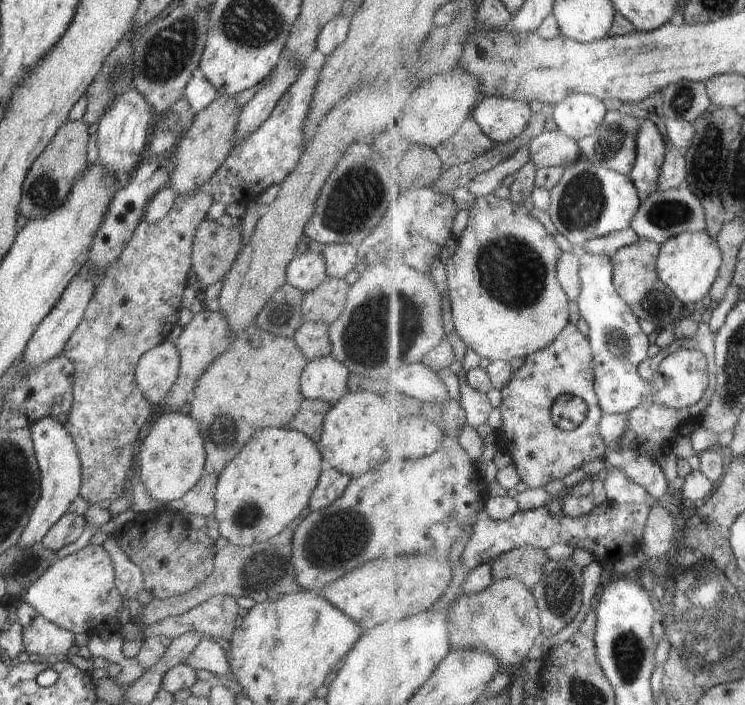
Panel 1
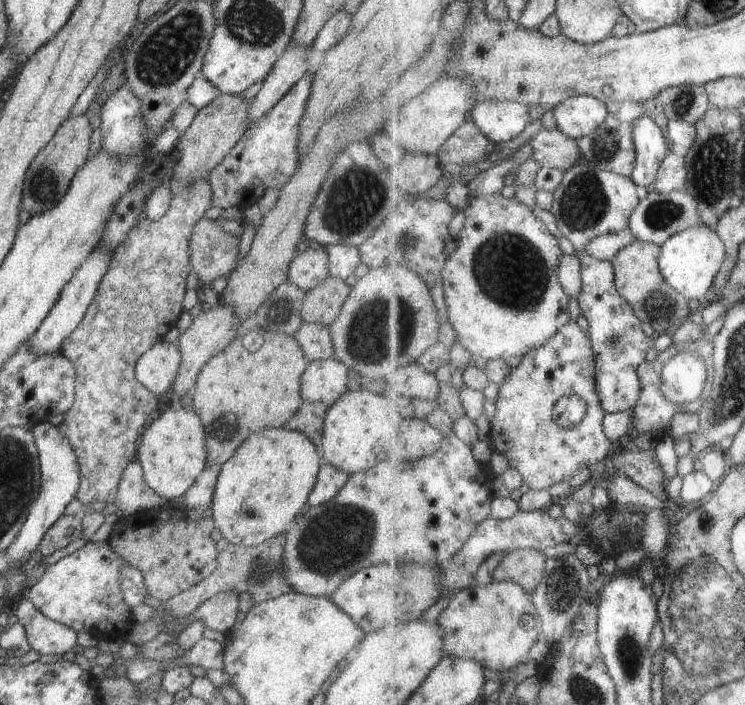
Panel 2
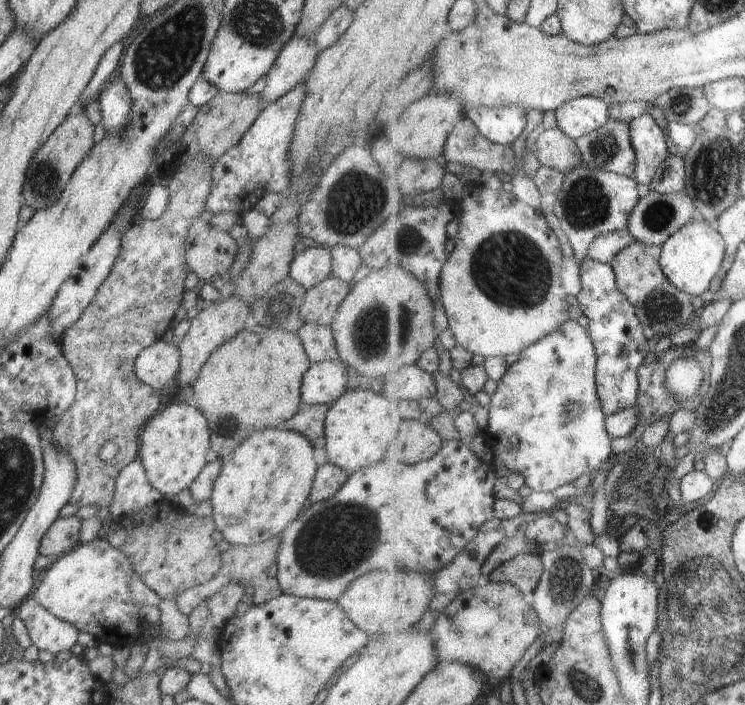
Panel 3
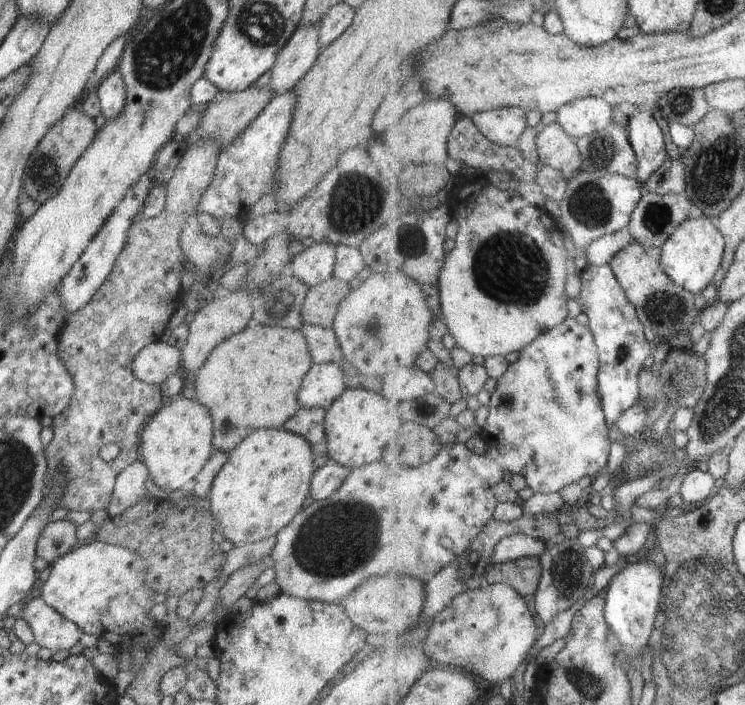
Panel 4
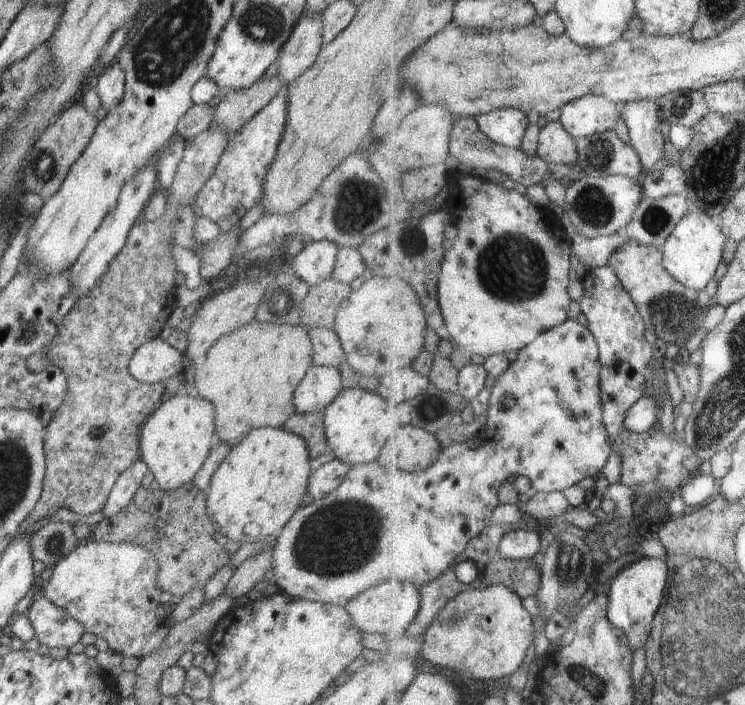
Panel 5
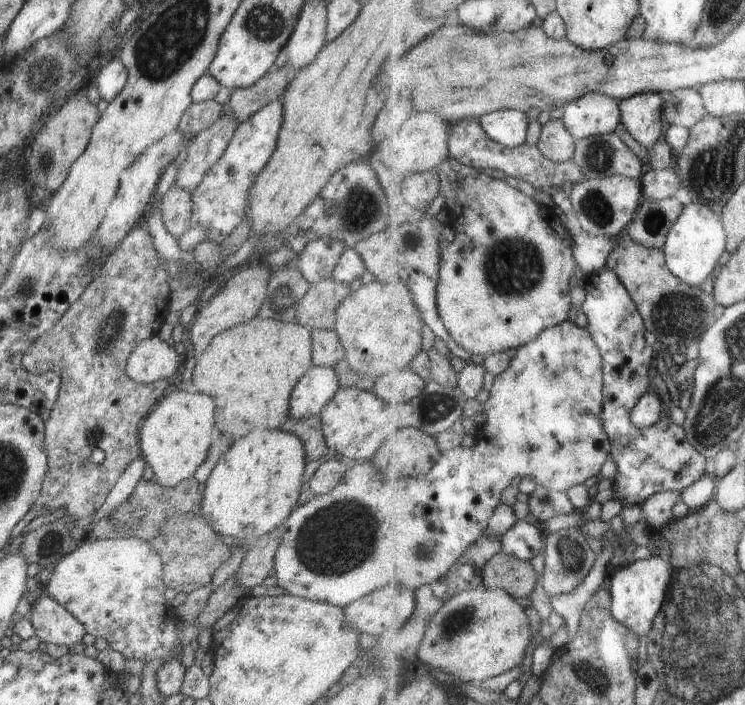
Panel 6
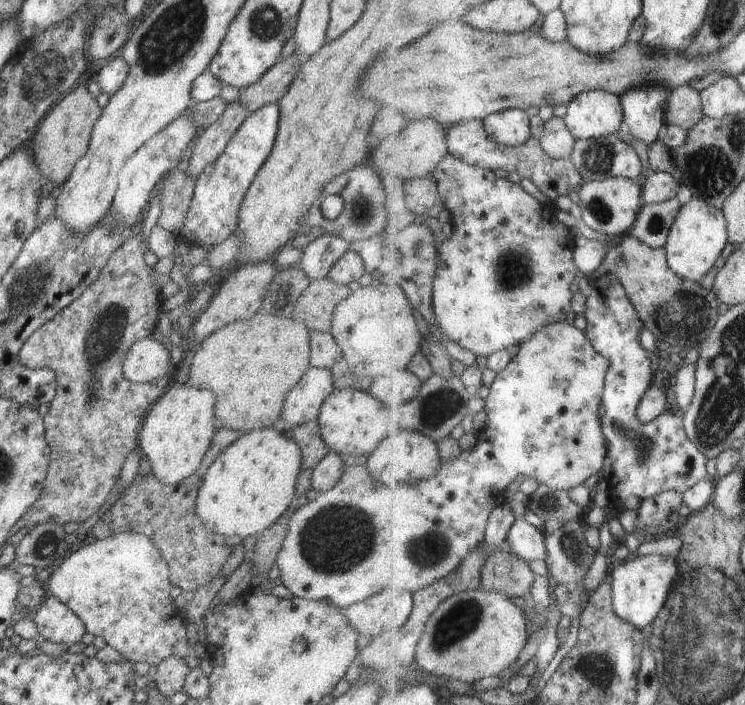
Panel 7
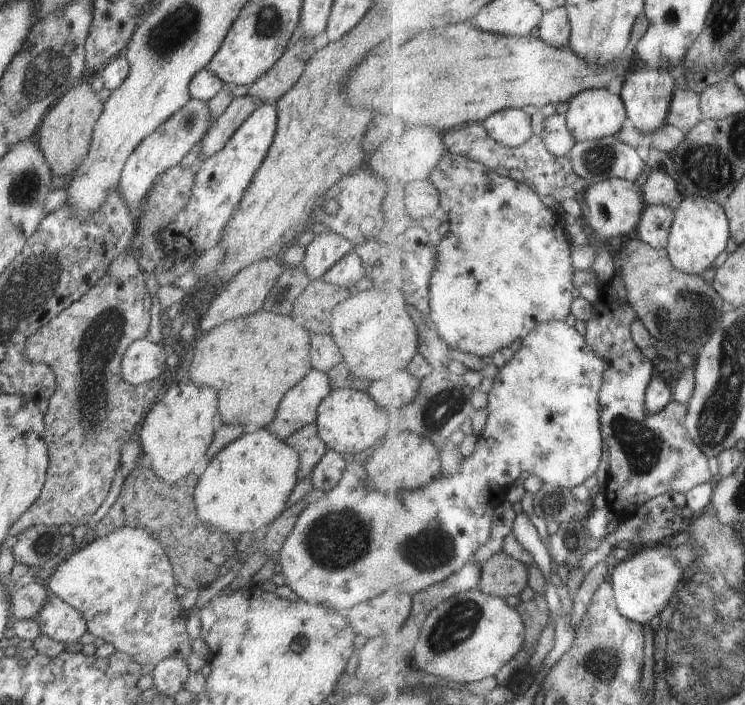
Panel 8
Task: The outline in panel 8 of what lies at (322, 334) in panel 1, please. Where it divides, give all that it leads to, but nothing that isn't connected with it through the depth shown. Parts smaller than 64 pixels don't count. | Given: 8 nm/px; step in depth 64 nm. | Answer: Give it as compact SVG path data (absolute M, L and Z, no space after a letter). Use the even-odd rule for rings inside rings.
M310 333L310 340L309 357L312 369L327 373L344 362L342 353L331 335Z

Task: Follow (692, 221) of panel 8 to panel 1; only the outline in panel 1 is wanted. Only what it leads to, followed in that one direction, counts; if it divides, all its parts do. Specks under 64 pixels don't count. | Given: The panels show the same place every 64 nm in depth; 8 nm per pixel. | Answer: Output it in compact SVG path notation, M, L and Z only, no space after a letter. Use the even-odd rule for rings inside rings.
M708 229L700 232L686 232L663 244L661 256L658 259L658 272L660 272L660 278L666 282L666 286L684 302L685 306L696 305L696 302L711 294L724 261L722 246L718 238L714 238Z

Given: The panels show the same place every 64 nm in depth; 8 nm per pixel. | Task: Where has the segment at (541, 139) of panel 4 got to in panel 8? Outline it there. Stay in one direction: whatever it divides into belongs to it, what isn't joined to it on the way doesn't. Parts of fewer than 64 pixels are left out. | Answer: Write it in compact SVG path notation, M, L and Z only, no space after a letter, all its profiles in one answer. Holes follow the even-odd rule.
M558 113L547 117L543 137L548 150L556 156L567 156L572 154L577 145L573 130L570 130L567 113Z

